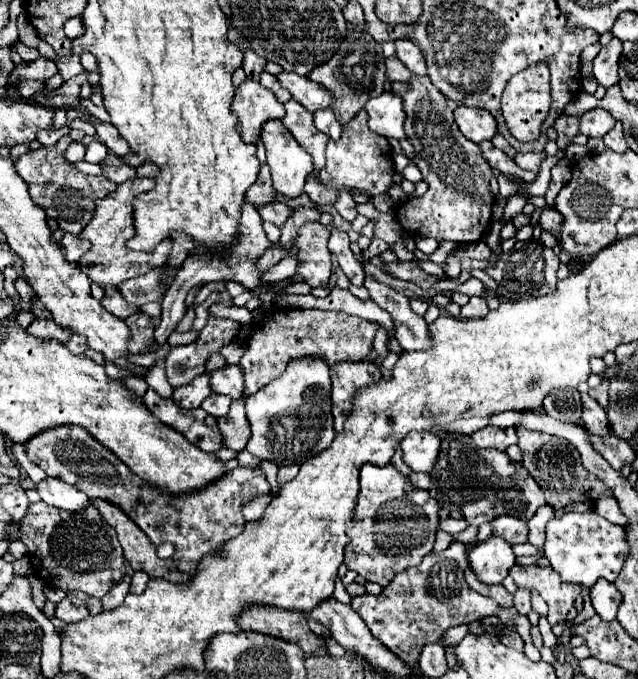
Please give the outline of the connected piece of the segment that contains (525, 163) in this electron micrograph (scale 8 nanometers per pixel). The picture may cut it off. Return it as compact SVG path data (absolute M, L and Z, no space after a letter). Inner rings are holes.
M536 151L518 153L518 155L514 157L514 161L516 161L516 165L518 165L520 169L530 169L530 171L534 171L534 173L540 171L540 163L542 163L544 159L546 159L546 153L544 153L544 151L540 151L540 153L536 153Z

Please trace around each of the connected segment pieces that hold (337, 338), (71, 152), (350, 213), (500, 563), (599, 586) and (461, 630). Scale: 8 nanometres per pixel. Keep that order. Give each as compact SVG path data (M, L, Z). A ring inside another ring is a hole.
M278 309L268 313L264 321L254 327L254 333L246 345L246 353L240 359L240 369L244 375L244 397L254 395L258 389L274 381L278 375L282 375L292 359L300 357L322 357L328 365L350 361L350 363L362 363L370 361L372 355L372 343L374 335L378 331L378 323L336 313L336 311L322 311L322 309Z
M72 141L66 149L66 160L75 163L84 160L86 148L80 141ZM76 143L76 145L74 145Z
M340 193L338 195L338 201L334 203L334 207L336 207L336 211L346 219L346 221L352 221L358 213L356 213L356 203L354 203L354 199L348 195L348 193Z
M488 537L486 541L476 543L470 553L470 567L478 581L486 585L502 583L502 579L508 575L510 567L514 565L514 553L508 543L500 537Z
M598 579L594 583L594 587L590 589L590 599L592 599L592 605L594 605L596 613L604 621L616 619L616 611L618 611L618 605L620 605L622 595L614 587L614 583L608 583L606 579Z
M468 624L448 629L444 634L444 643L459 643L468 633Z

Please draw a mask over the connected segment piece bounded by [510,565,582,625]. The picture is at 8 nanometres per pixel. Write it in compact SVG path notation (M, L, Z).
M514 565L510 571L514 583L528 591L538 591L538 595L548 603L548 619L550 625L556 625L566 619L568 611L572 609L576 597L580 595L582 587L574 583L564 583L560 575L552 567L538 567L538 565Z

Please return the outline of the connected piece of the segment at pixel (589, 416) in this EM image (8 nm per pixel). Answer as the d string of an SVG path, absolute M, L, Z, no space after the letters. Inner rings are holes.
M582 393L582 421L592 435L598 435L598 437L612 435L606 419L606 409L602 409L588 393Z

